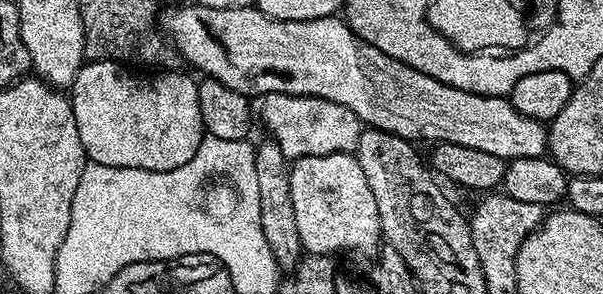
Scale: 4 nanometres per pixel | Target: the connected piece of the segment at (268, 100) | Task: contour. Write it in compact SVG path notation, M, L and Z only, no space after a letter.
M272 93L261 96L262 119L266 122L269 138L291 161L304 157L316 157L328 153L357 152L360 133L364 125L344 105L336 105L336 101L324 101L315 95L289 95L288 93Z

